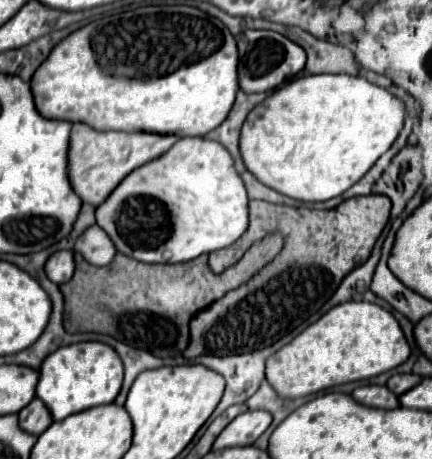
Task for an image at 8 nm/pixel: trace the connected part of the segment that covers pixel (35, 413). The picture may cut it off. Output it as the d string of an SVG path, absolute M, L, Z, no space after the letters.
M34 398L32 404L28 404L28 408L22 408L18 412L18 418L20 418L20 428L34 436L40 436L52 424L48 408L38 398Z

